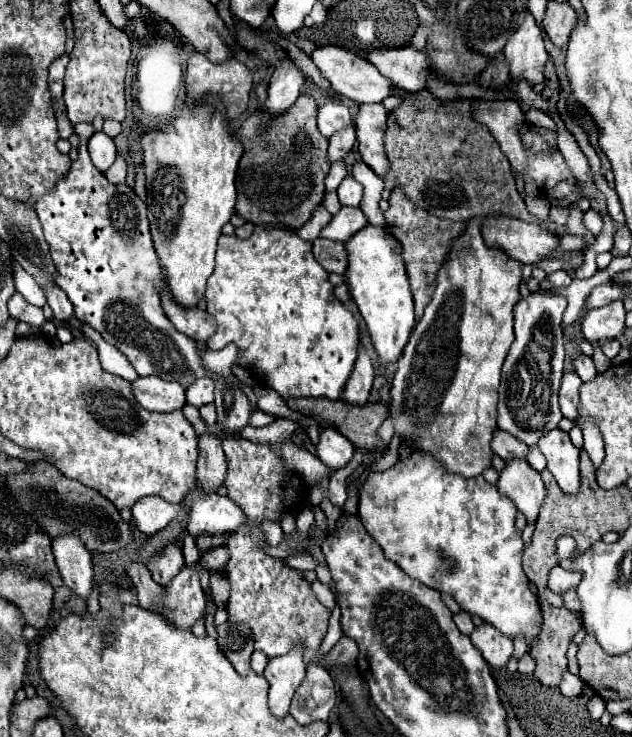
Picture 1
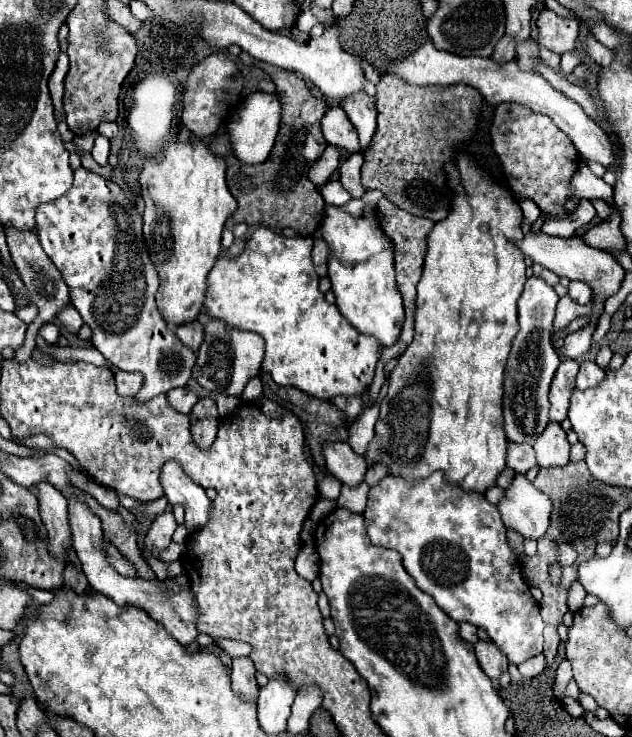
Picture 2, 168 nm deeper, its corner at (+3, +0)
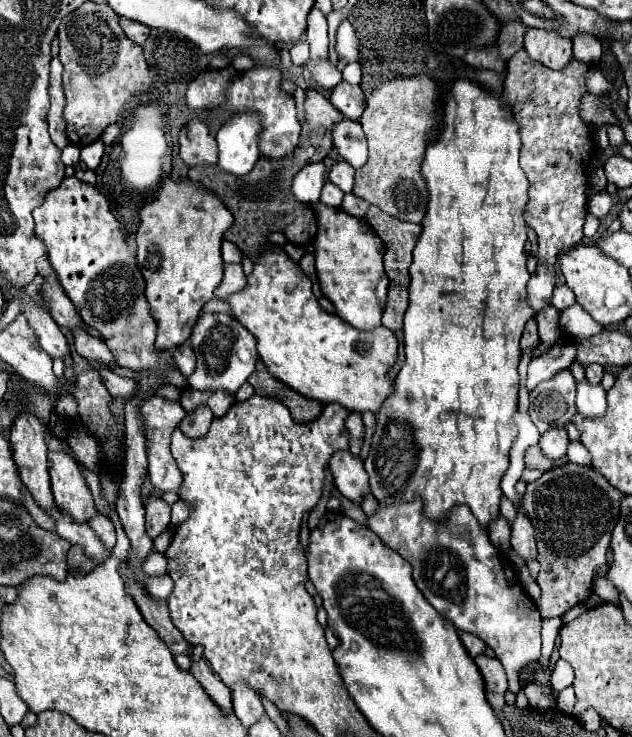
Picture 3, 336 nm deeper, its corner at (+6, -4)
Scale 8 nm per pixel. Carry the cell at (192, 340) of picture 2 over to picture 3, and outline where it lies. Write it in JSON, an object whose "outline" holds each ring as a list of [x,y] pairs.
{"outline":[[[184,342],[182,346],[174,348],[172,350],[172,360],[178,366],[178,370],[188,378],[196,368],[196,358],[194,358],[194,352],[190,348],[190,342]]]}

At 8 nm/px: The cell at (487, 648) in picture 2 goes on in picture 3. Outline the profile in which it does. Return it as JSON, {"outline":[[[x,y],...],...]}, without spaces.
{"outline":[[[484,654],[476,656],[474,658],[480,674],[484,676],[484,682],[486,682],[486,690],[488,692],[500,692],[504,694],[508,690],[508,682],[506,682],[506,672],[500,664],[500,660],[496,658],[488,658]]]}

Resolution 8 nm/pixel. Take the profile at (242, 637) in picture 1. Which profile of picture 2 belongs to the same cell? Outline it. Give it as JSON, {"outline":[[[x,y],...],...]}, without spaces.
{"outline":[[[233,658],[231,664],[231,682],[235,692],[243,694],[247,700],[255,700],[259,694],[259,686],[255,682],[255,666],[251,658]]]}

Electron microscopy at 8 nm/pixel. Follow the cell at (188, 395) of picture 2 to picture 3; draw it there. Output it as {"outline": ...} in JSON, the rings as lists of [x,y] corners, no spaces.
{"outline":[[[150,396],[140,404],[140,418],[144,422],[144,436],[146,436],[146,448],[148,448],[148,476],[152,486],[160,492],[168,492],[168,490],[178,492],[182,484],[180,470],[170,452],[170,436],[184,416],[186,412],[178,402],[172,402],[160,396]]]}

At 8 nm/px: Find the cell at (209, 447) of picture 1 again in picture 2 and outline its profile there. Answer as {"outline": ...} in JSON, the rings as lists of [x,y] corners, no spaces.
{"outline":[[[197,420],[191,424],[193,440],[199,450],[209,450],[217,438],[217,420]]]}

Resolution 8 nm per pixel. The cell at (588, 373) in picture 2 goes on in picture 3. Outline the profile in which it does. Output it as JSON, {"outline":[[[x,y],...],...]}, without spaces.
{"outline":[[[586,380],[578,384],[576,394],[576,412],[584,418],[600,418],[606,412],[606,392],[602,384],[592,388]]]}

